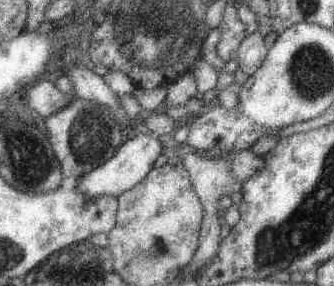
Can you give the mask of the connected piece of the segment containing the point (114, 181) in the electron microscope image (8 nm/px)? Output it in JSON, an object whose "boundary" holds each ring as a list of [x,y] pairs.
{"boundary":[[[154,133],[136,134],[124,143],[121,151],[109,163],[98,167],[92,174],[84,175],[78,179],[78,188],[93,198],[98,198],[102,195],[120,198],[123,194],[126,194],[126,191],[137,187],[141,182],[144,182],[144,179],[150,176],[150,173],[156,167],[156,161],[162,157],[165,149],[164,143]]]}

